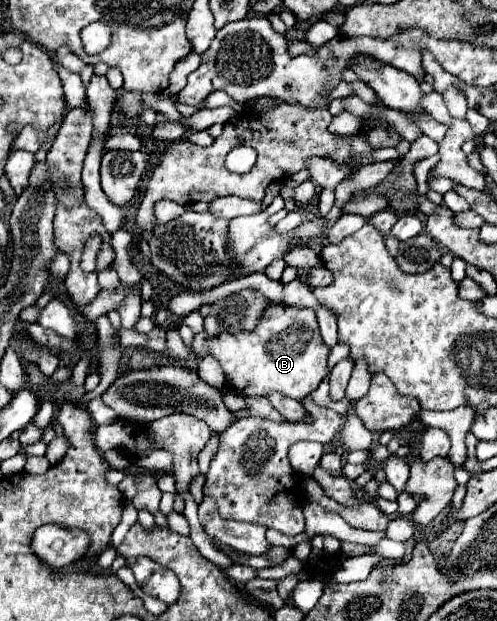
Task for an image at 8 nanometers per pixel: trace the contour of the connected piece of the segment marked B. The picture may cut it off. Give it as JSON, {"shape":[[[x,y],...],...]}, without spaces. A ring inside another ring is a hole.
{"shape":[[[268,306],[252,334],[220,334],[208,338],[202,330],[194,336],[192,352],[196,356],[214,356],[224,368],[226,380],[236,394],[242,396],[270,396],[280,392],[286,398],[302,400],[318,388],[328,374],[328,348],[320,338],[316,314],[312,310],[298,310],[294,306]]]}

